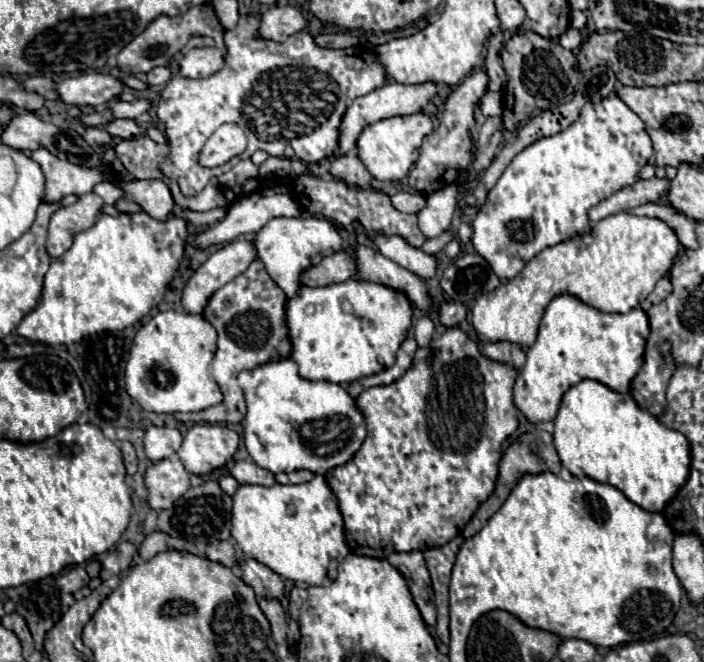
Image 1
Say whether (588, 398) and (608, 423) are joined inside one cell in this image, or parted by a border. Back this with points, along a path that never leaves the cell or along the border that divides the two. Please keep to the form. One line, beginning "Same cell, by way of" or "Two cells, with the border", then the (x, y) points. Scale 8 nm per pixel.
Same cell, by way of (599, 411)

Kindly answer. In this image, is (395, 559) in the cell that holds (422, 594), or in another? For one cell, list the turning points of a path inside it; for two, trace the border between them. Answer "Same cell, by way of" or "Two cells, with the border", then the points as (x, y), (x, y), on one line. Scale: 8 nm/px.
Same cell, by way of (410, 565)

